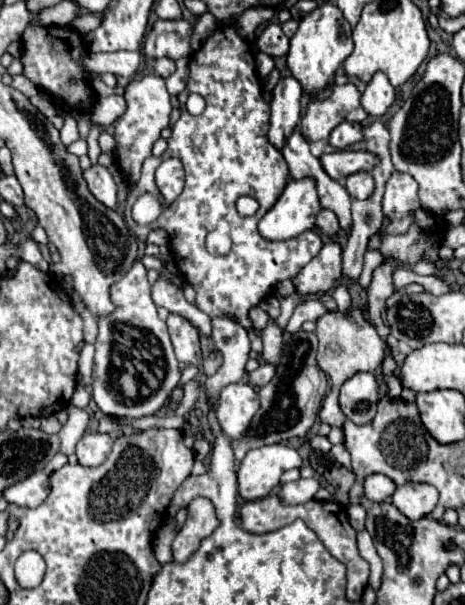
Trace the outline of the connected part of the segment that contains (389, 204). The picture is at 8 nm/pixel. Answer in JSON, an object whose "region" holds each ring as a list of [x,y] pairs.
{"region":[[[393,172],[385,184],[383,214],[389,216],[391,224],[383,230],[389,234],[403,234],[413,222],[411,210],[419,208],[417,182],[409,174]]]}

